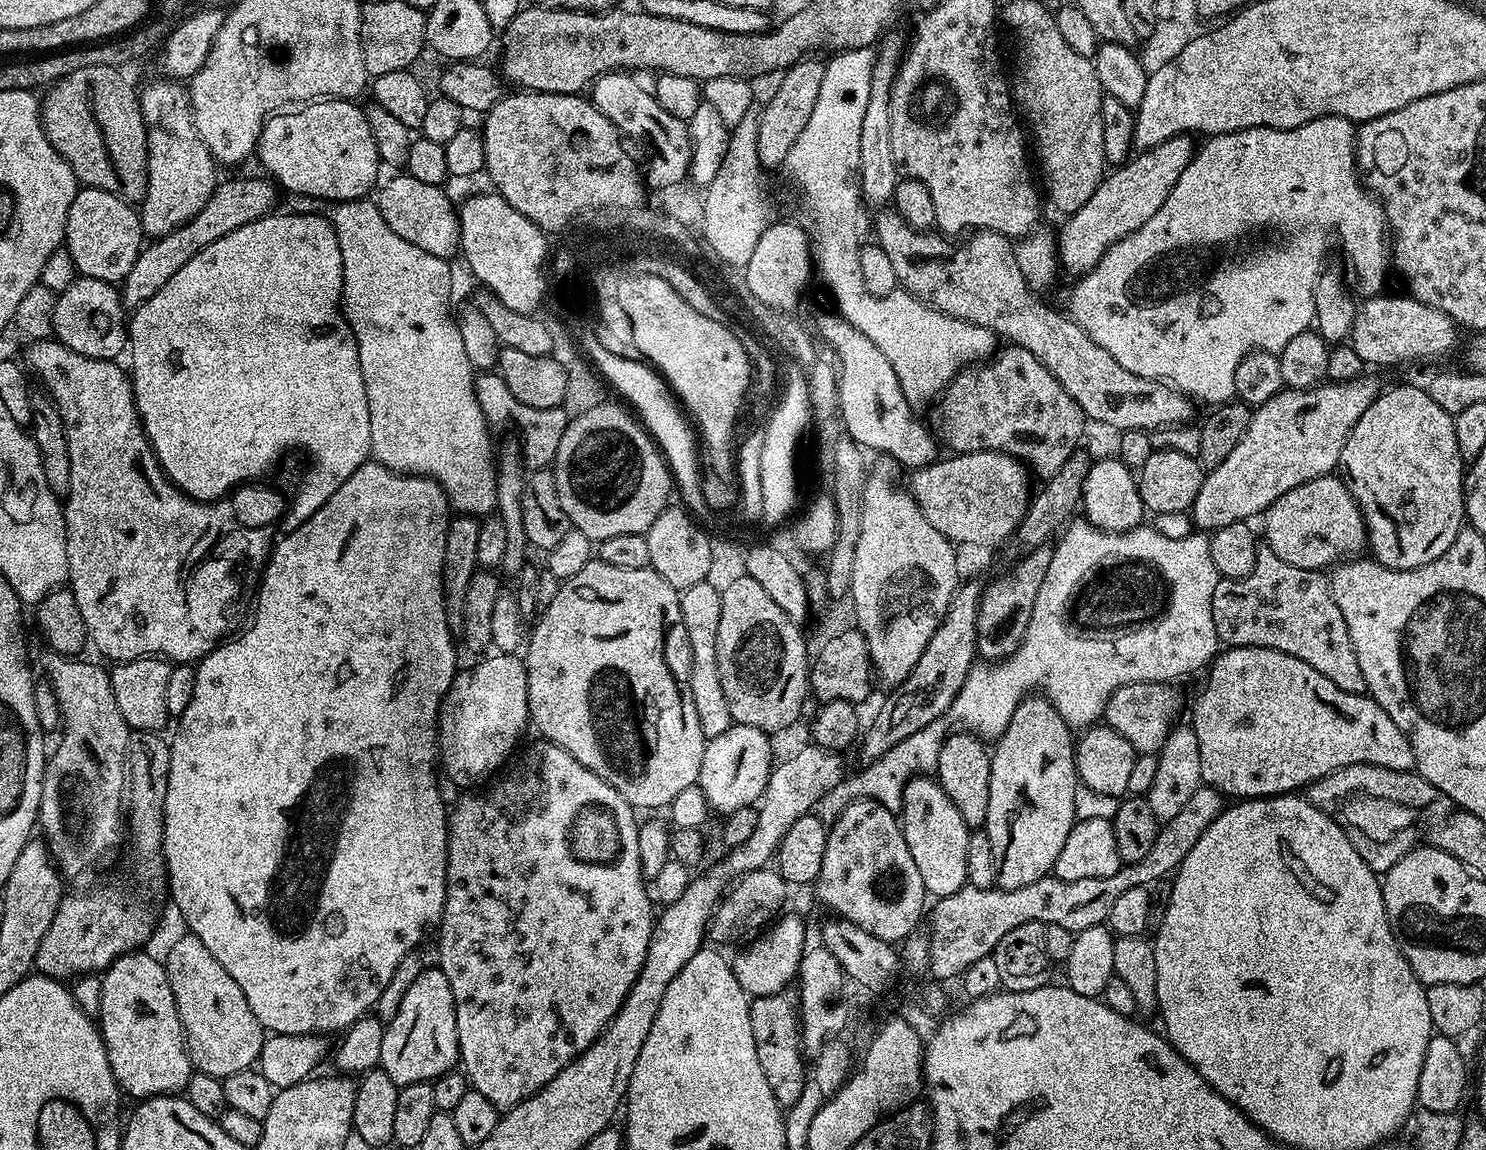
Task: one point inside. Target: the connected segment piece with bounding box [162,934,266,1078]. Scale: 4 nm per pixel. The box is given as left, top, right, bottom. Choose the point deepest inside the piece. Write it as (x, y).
(222, 1035)

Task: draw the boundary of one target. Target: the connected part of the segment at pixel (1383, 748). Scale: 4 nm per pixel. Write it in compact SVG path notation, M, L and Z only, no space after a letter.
M1225 647L1212 661L1206 675L1208 675L1208 681L1205 682L1204 689L1201 690L1200 697L1197 698L1196 705L1192 708L1190 727L1198 738L1198 754L1202 754L1202 781L1207 787L1218 789L1220 795L1225 798L1258 800L1261 796L1292 794L1297 790L1307 789L1308 785L1313 784L1316 780L1321 780L1326 774L1336 772L1351 764L1373 764L1379 768L1399 772L1411 772L1416 767L1414 750L1410 746L1406 734L1402 734L1402 730L1398 730L1398 726L1394 726L1394 718L1390 718L1390 714L1386 714L1386 710L1382 710L1382 706L1378 706L1376 700L1367 694L1338 690L1338 686L1334 686L1334 682L1330 682L1330 678L1326 678L1326 674L1318 674L1318 670L1314 670L1314 666L1306 666L1306 662L1302 662L1302 658L1294 658L1290 654L1282 654L1278 650L1269 648Z

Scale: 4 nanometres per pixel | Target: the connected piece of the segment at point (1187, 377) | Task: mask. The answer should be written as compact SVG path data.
M1320 116L1317 120L1306 122L1297 128L1290 130L1278 130L1277 128L1247 128L1241 132L1224 132L1220 136L1214 136L1203 141L1205 144L1199 145L1198 151L1193 155L1190 166L1186 166L1186 170L1182 170L1182 178L1178 178L1178 182L1174 186L1174 190L1170 190L1170 198L1166 198L1166 202L1162 202L1162 210L1158 210L1158 214L1154 214L1154 218L1150 218L1150 222L1146 222L1146 226L1138 226L1138 230L1134 230L1134 234L1130 234L1126 238L1122 238L1114 246L1110 246L1110 250L1106 250L1106 254L1098 262L1098 266L1094 266L1085 272L1083 276L1075 281L1076 284L1072 288L1072 293L1068 296L1067 315L1076 321L1078 326L1082 326L1082 330L1086 330L1086 334L1090 338L1094 338L1094 342L1098 342L1098 346L1102 346L1106 350L1110 350L1110 355L1114 357L1114 362L1119 362L1121 366L1126 366L1126 370L1130 370L1130 374L1138 374L1142 378L1150 378L1151 380L1163 380L1171 382L1175 387L1186 390L1187 395L1193 401L1205 400L1208 406L1219 406L1229 403L1236 396L1234 390L1234 372L1238 370L1238 362L1242 362L1242 358L1246 358L1246 354L1257 350L1262 352L1271 352L1278 354L1286 346L1286 342L1290 342L1290 338L1297 337L1298 334L1309 331L1313 327L1316 318L1316 303L1314 302L1314 294L1316 293L1316 278L1321 272L1325 271L1326 264L1324 259L1328 256L1328 244L1332 244L1336 239L1340 239L1340 248L1348 255L1348 264L1356 271L1356 280L1362 287L1368 291L1368 294L1376 294L1381 291L1380 288L1384 284L1384 275L1390 272L1390 229L1388 219L1384 213L1384 206L1364 187L1357 171L1356 171L1356 128L1353 121L1347 120L1345 116Z

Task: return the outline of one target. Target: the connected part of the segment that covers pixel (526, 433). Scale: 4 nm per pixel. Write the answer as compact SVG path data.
M484 370L475 377L476 397L478 398L478 406L482 410L484 419L489 425L496 424L517 424L520 427L519 439L522 441L523 462L529 469L547 468L553 463L558 454L558 442L564 440L566 434L566 426L570 423L569 413L564 413L563 407L547 408L546 410L538 410L534 406L522 406L522 402L518 402L518 398L514 398L514 394L510 394L510 390L506 386L506 382L495 371Z

